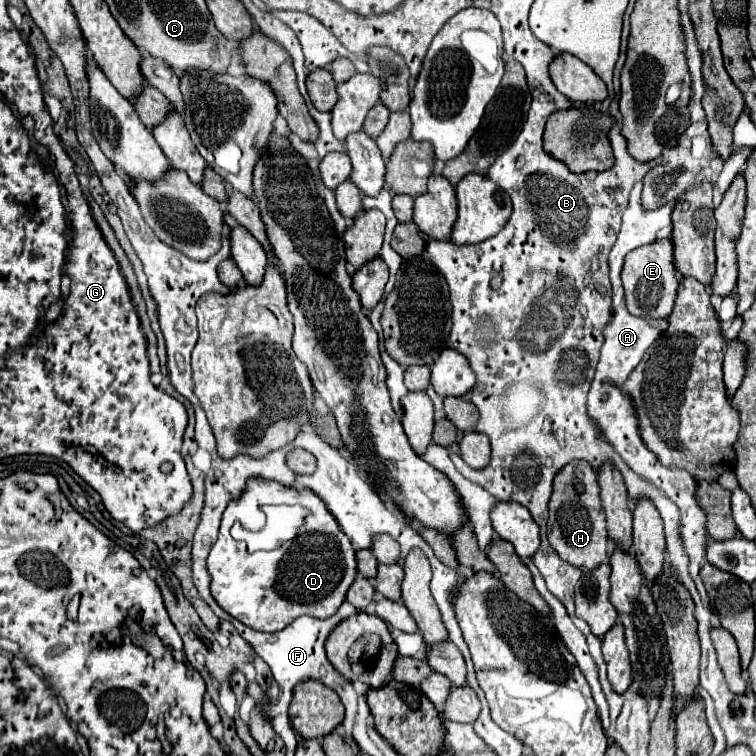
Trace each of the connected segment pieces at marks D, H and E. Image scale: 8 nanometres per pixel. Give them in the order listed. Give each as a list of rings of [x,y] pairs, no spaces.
[[[248,479],[246,491],[242,493],[240,501],[254,501],[258,497],[264,497],[264,503],[298,503],[312,511],[310,519],[302,527],[302,537],[296,539],[292,551],[256,551],[248,553],[246,545],[240,541],[234,541],[230,537],[230,531],[226,531],[226,517],[220,527],[218,541],[212,545],[208,555],[208,571],[212,575],[212,595],[218,601],[218,605],[228,611],[232,617],[242,621],[244,625],[256,629],[256,631],[280,631],[288,623],[292,623],[300,615],[310,615],[318,619],[326,619],[338,611],[338,607],[344,603],[346,593],[356,577],[356,551],[352,549],[352,541],[340,531],[340,525],[336,525],[332,513],[328,513],[324,501],[316,497],[312,491],[296,491],[286,489],[284,485],[276,481],[264,481],[264,479]]]
[[[584,459],[570,461],[554,477],[548,517],[548,541],[564,561],[580,569],[594,569],[608,557],[608,531],[600,487],[596,481],[596,471],[592,471],[592,465],[588,465],[588,461]]]
[[[660,239],[638,247],[626,255],[624,269],[622,269],[622,285],[626,293],[626,305],[632,315],[640,317],[668,317],[672,313],[676,293],[678,293],[678,279],[674,267],[674,245],[670,239]]]

